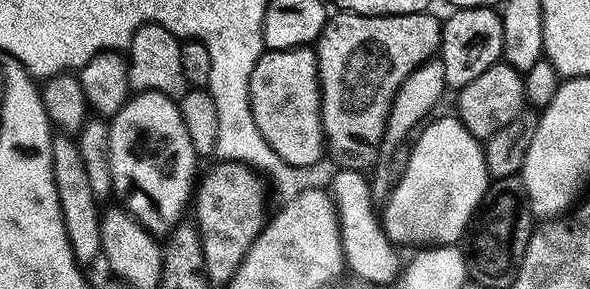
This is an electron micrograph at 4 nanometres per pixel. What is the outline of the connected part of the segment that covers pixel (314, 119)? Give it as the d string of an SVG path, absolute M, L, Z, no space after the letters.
M311 46L295 47L289 51L265 50L258 57L254 73L250 73L250 109L258 132L281 161L292 167L312 169L320 158L325 158L326 144L320 120L320 74L316 68L316 52Z

